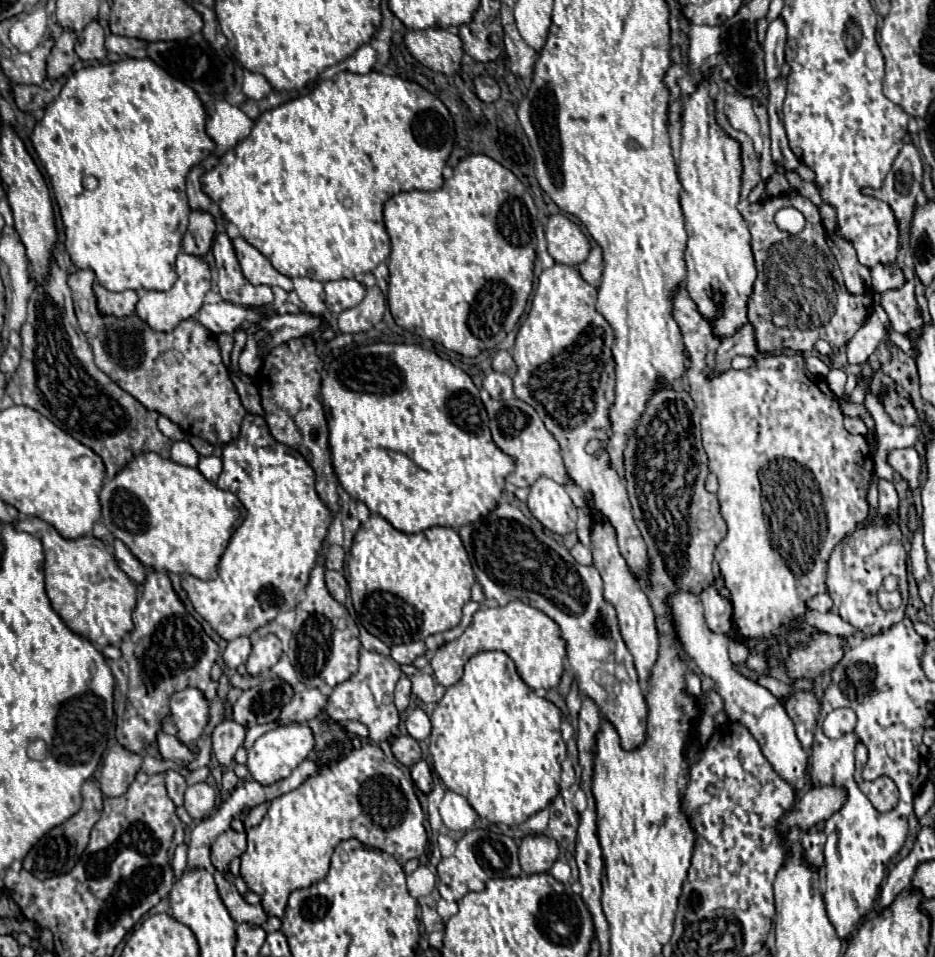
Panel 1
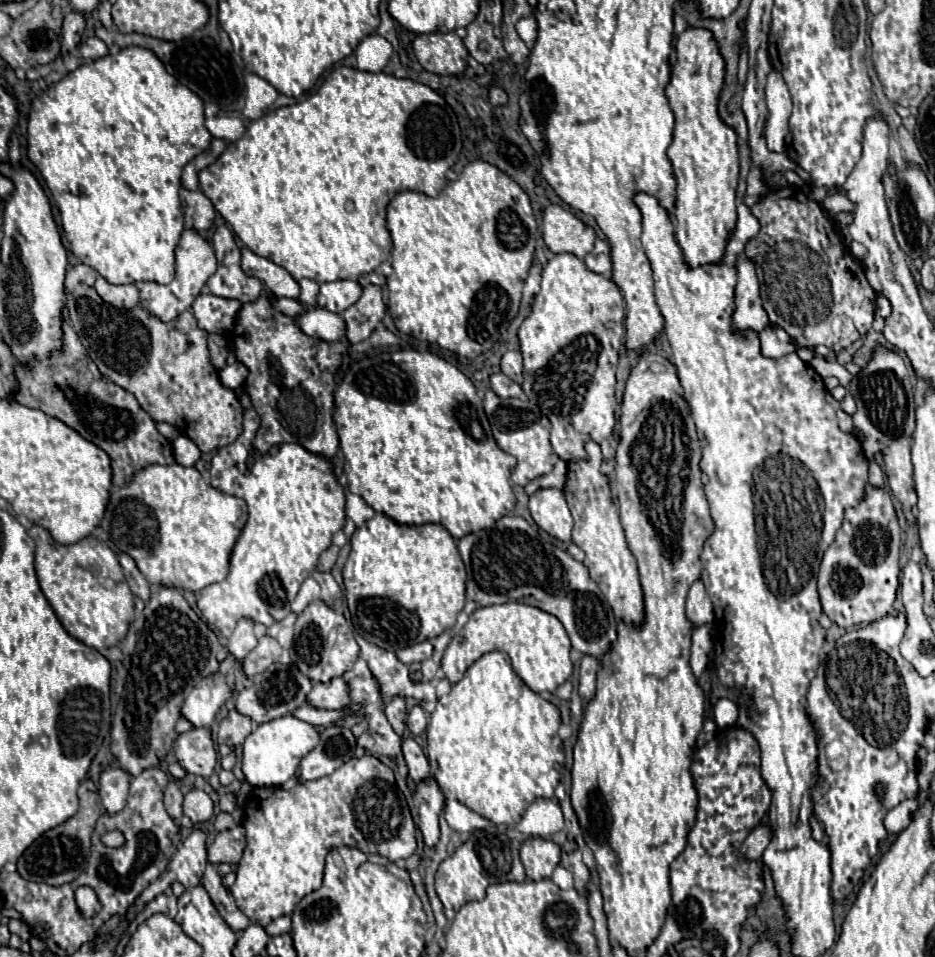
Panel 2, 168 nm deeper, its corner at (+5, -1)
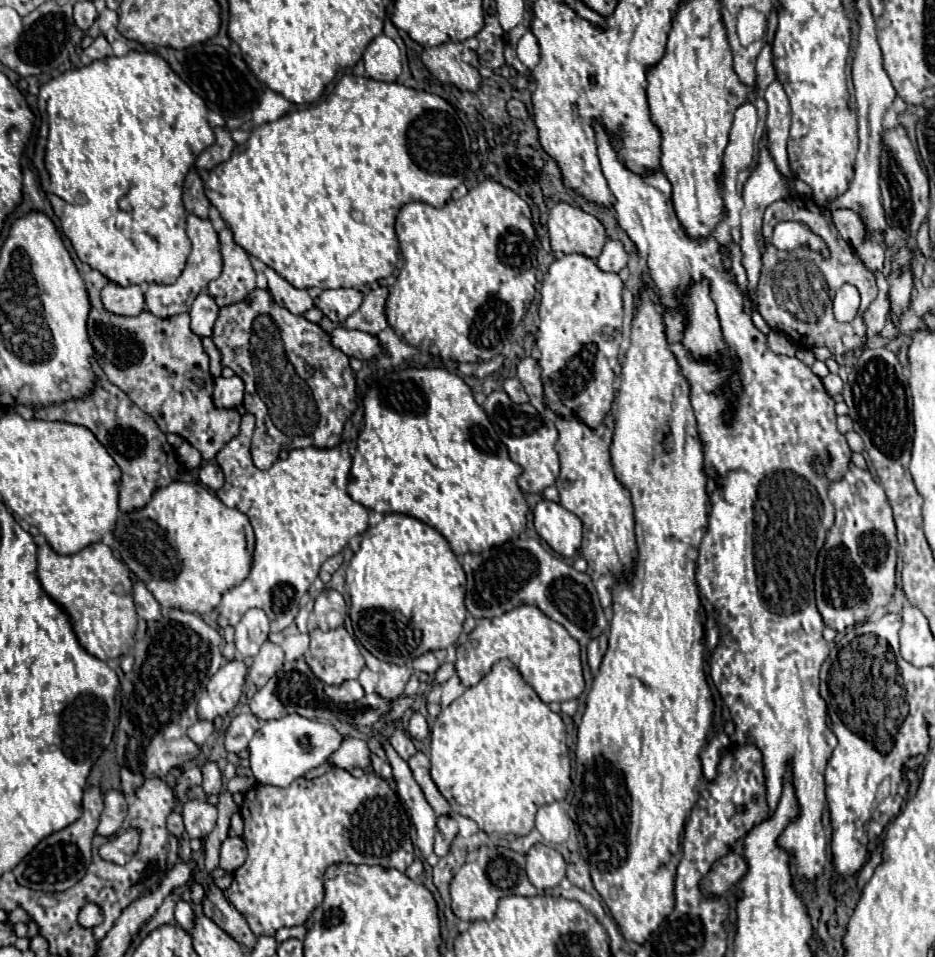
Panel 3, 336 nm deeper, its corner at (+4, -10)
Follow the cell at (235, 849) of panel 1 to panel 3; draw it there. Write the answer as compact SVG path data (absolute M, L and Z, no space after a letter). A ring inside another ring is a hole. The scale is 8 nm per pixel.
M227 837L221 845L221 857L219 857L219 867L227 873L233 873L243 865L247 857L247 849L243 839L239 837Z

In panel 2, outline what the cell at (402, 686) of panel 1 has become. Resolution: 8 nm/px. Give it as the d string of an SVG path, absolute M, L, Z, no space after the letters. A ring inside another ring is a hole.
M396 696L388 706L386 706L386 718L388 718L388 722L390 722L390 726L394 728L394 732L396 734L404 734L404 728L406 728L406 724L404 724L404 720L406 720L406 706L404 706L404 698L400 698L400 696Z

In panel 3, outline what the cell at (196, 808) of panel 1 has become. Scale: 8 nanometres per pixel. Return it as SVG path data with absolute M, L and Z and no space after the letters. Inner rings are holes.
M193 799L183 805L183 821L185 821L185 831L189 837L203 839L207 837L217 821L217 809L209 801Z

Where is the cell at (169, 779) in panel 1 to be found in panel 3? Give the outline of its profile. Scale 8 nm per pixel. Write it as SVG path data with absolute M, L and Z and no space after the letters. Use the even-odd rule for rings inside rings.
M173 811L169 817L167 817L167 829L175 835L175 837L181 837L181 833L183 833L183 817L177 813L177 811Z

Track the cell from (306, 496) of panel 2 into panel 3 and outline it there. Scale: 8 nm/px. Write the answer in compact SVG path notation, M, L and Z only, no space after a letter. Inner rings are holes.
M251 413L243 415L241 433L235 439L231 439L231 443L227 443L215 457L215 461L223 469L223 475L227 481L223 491L221 493L217 491L217 497L225 505L235 507L241 513L245 513L255 531L255 551L253 551L253 563L251 563L249 577L243 583L239 583L237 587L223 593L221 603L217 607L217 611L219 611L217 623L223 629L227 625L237 625L247 609L257 607L267 613L269 623L271 623L271 633L279 633L293 623L293 619L299 611L299 599L307 593L307 589L319 575L323 561L341 553L341 549L349 543L351 537L361 535L369 525L369 517L367 517L367 509L363 505L355 503L347 495L347 477L349 477L349 469L351 469L351 457L347 453L345 443L341 443L341 449L339 447L335 447L335 449L315 449L315 447L295 449L289 453L287 459L279 459L269 469L261 471L249 461L249 437L251 437L249 425L253 425L253 423L255 423L255 417Z

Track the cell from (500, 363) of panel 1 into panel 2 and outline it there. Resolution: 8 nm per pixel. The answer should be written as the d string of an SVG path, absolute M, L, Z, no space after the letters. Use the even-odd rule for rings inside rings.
M506 352L502 356L502 362L500 362L500 368L506 376L510 376L514 382L522 384L522 354L520 352Z

